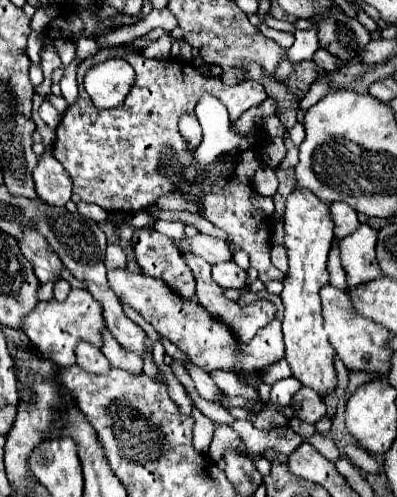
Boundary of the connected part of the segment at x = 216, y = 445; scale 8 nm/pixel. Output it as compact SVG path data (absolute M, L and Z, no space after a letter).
M215 423L213 441L211 441L211 447L209 447L209 457L213 461L221 461L227 451L243 451L243 455L249 457L247 447L241 441L241 437L229 425L217 425Z

